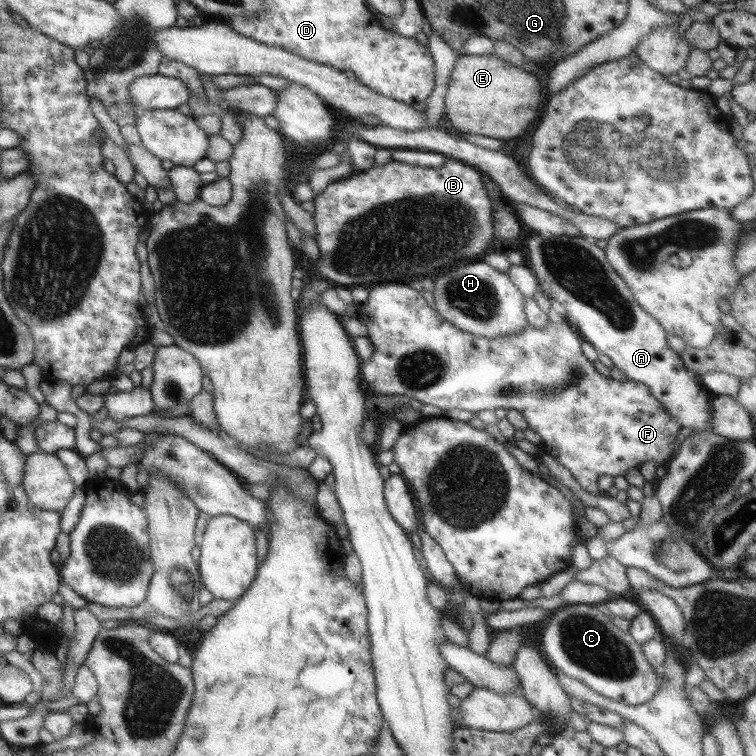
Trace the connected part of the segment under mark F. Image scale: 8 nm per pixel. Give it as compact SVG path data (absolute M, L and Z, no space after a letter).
M383 283L368 288L368 297L365 302L355 303L357 305L356 318L362 322L367 329L366 337L373 344L373 352L371 357L366 361L361 361L360 370L362 379L367 382L371 388L371 392L375 396L377 394L403 394L418 400L421 404L431 404L441 411L458 408L459 410L467 410L467 412L477 413L479 410L489 410L495 408L503 408L506 411L515 410L523 414L527 427L535 431L541 437L543 452L552 458L555 458L576 480L576 484L588 494L597 497L601 495L598 490L597 479L603 474L616 477L623 476L629 469L639 468L640 465L648 461L656 463L656 467L661 471L665 464L673 455L672 446L678 441L678 433L681 428L673 421L673 416L669 416L663 406L651 396L649 388L640 382L627 379L627 381L615 381L611 377L605 377L595 371L593 362L583 356L581 347L579 346L579 332L574 329L566 319L561 323L553 323L549 321L545 327L535 328L531 325L525 325L519 333L507 334L497 338L487 338L472 335L467 331L461 331L453 326L450 322L443 320L426 301L420 292L414 288L410 288L407 284L402 283Z

